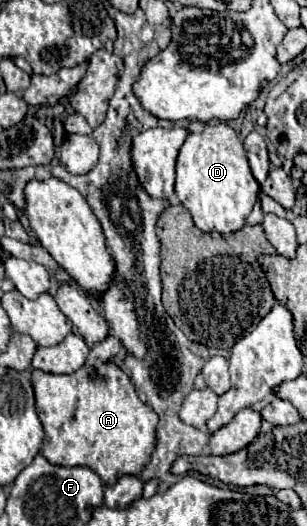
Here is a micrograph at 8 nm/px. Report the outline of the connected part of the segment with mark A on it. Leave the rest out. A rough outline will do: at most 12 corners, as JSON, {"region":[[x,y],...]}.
{"region":[[114,363],[34,369],[42,455],[138,475],[158,415]]}

